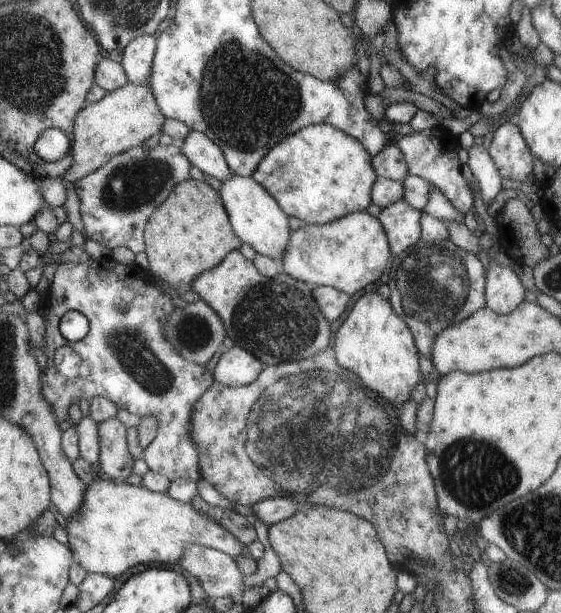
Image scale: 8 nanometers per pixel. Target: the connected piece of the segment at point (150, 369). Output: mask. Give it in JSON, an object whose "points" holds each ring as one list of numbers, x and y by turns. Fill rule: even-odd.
{"points":[[112,256,90,259,88,262,78,264,62,263,57,268,48,298,49,313,44,340,44,354,48,358,48,364,41,376,43,393,53,406,59,422,68,419,68,410,72,402,78,403,82,398,91,402,94,397,109,398,118,405,118,408,140,418,153,416,157,426,156,436,141,454,141,459,146,463,148,470,160,473,169,481,172,479,198,481,201,478,201,471,197,463,197,447,189,437,190,413,193,404,213,383,214,378,205,366,188,362,178,356,170,342,163,337,162,319,172,312,172,302,168,296,164,296,162,292,148,284,146,276,149,274,140,270,134,263,123,265],[68,311,80,311,89,318,91,329,86,338,70,342,62,334,60,321],[65,346,71,346,83,358,81,373,75,379,62,374,55,361,58,349]]}

